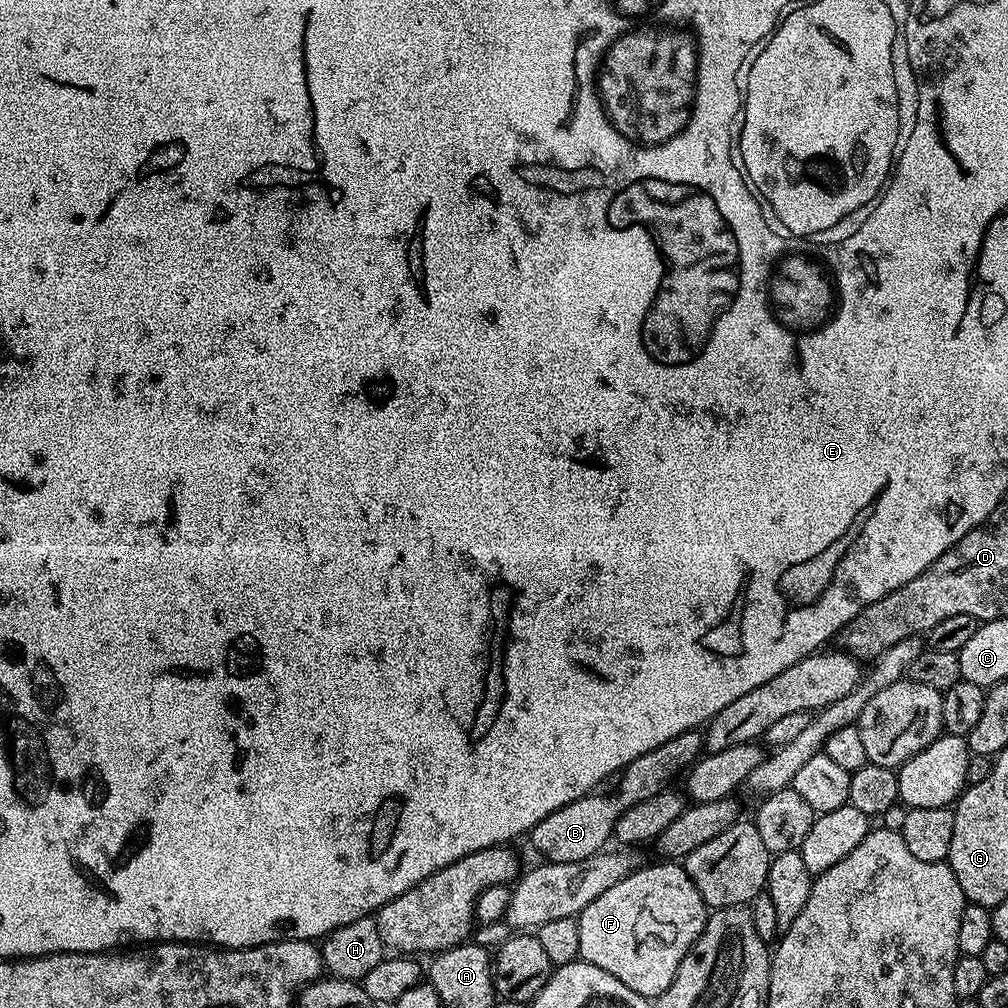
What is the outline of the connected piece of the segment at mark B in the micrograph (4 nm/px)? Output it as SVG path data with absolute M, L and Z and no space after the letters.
M693 730L678 734L678 738L670 738L670 742L662 742L642 758L634 758L634 762L627 764L622 770L624 781L617 792L608 792L603 796L603 791L596 790L587 796L578 798L542 818L531 830L532 844L541 852L545 861L553 864L562 862L582 862L590 858L595 852L605 851L607 840L613 839L618 818L645 798L654 798L654 794L665 791L668 784L680 771L691 769L696 763L704 745L704 737L699 731Z

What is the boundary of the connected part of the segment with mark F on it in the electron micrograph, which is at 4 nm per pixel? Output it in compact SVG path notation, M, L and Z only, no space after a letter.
M676 862L641 866L622 882L614 882L606 894L598 894L578 917L579 959L614 974L622 986L630 986L645 998L660 996L674 982L674 974L694 941L704 932L710 909L702 894Z

